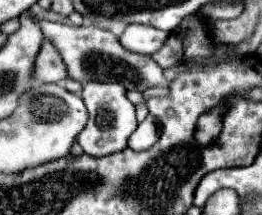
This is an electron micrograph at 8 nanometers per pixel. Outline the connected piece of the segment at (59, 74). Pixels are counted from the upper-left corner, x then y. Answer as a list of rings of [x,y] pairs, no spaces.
[[[44,41],[42,49],[36,57],[34,77],[42,83],[58,83],[68,77],[68,71],[64,67],[64,61],[60,59],[60,53],[52,47],[52,43]]]

